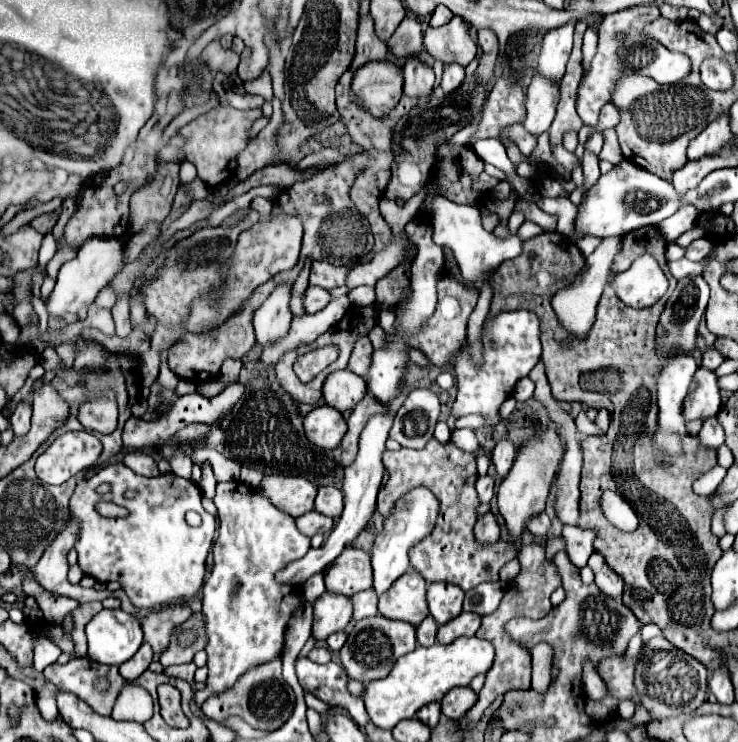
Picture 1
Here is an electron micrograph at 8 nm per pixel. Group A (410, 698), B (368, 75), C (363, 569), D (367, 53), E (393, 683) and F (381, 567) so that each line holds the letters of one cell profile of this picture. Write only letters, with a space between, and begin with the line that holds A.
A E
B
C
D
F

